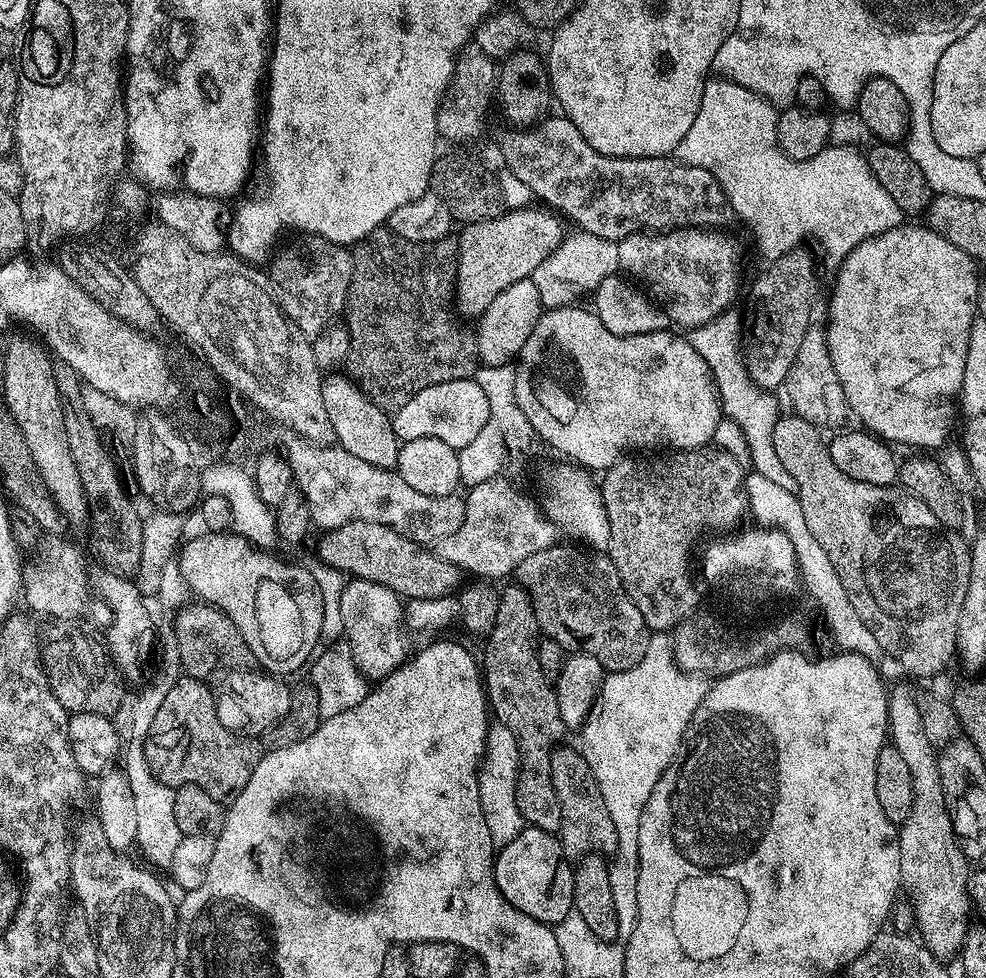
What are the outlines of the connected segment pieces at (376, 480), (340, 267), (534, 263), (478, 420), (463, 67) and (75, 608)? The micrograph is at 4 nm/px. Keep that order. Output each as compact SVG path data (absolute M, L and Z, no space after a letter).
M299 438L293 441L286 451L286 457L292 467L295 487L304 495L304 502L309 504L311 523L316 528L341 528L346 522L355 520L382 522L382 526L398 530L398 534L416 544L434 546L446 538L446 534L454 534L454 530L462 526L463 495L431 497L414 490L396 470L370 466L370 462L362 462L362 458L344 448L309 444Z
M304 234L300 240L300 248L284 248L271 257L268 268L267 283L274 289L276 303L281 311L294 325L299 335L313 338L328 324L337 319L336 316L345 311L348 299L348 287L352 277L352 254L343 244L336 244L323 234Z
M534 207L513 208L496 220L469 223L465 227L468 229L459 233L460 253L456 259L454 308L461 317L479 318L502 290L514 282L531 277L541 262L549 259L552 251L563 242L566 229L560 225L561 217L541 207Z
M454 379L420 390L414 398L398 408L391 417L397 440L405 443L416 438L436 438L457 450L474 442L489 421L490 404L482 386L473 379Z
M469 42L460 49L455 59L456 65L444 96L440 99L436 115L436 130L441 137L462 144L466 140L476 140L484 128L484 107L488 99L493 99L498 88L498 64L475 42Z
M56 538L53 544L45 543L44 556L40 556L32 564L32 569L25 571L22 576L22 600L42 615L53 621L75 621L76 616L84 612L84 603L88 600L90 592L90 576L84 570L84 558L79 550L72 544Z

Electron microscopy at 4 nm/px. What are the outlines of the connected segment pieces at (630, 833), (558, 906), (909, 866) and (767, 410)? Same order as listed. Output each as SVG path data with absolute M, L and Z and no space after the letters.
M652 634L638 666L605 675L594 707L579 729L579 751L592 767L610 822L614 822L617 848L608 865L608 874L621 937L627 938L632 933L638 914L638 822L642 820L644 803L676 757L688 719L698 710L705 691L703 679L677 667L669 637Z
M526 826L514 842L495 853L492 876L507 904L530 914L540 924L555 926L573 911L572 869L553 833Z
M892 688L888 697L888 735L890 743L902 754L910 766L912 805L906 818L899 825L900 882L903 891L912 899L912 912L916 915L916 928L924 947L941 962L948 962L952 955L964 947L970 921L970 861L954 834L952 819L942 794L942 778L938 774L937 745L926 738L922 714L918 714L913 693L904 688Z
M736 308L723 312L718 319L703 324L702 327L691 329L688 339L691 345L702 355L703 360L711 368L712 378L716 382L717 392L720 396L721 411L740 428L748 448L753 471L773 479L786 489L793 489L790 474L775 453L773 430L779 420L781 410L778 406L776 394L769 389L760 388L751 379L748 367L744 362L744 316Z

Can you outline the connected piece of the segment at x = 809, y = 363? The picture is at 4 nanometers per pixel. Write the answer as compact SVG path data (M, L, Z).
M823 327L809 328L806 338L802 338L802 346L798 346L798 358L794 358L794 366L790 366L790 374L786 374L782 392L788 395L791 415L806 418L821 430L840 430L850 420L850 409L846 402L846 394L842 390L842 382L838 382L838 374L834 374L834 366L830 362L830 354L826 343L826 332Z

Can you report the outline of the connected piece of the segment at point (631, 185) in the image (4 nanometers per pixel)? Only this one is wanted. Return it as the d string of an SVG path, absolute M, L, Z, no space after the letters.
M552 114L547 118L539 121L535 126L525 127L523 130L510 130L514 132L504 132L500 136L500 152L504 155L503 167L513 172L514 176L529 186L533 197L546 205L549 209L555 210L561 217L570 219L576 223L577 229L589 232L590 234L598 234L598 238L606 238L607 240L622 241L630 234L635 232L646 232L649 230L671 230L673 228L708 228L716 226L720 219L726 213L726 201L724 192L718 186L718 182L714 178L714 174L710 174L706 170L702 170L698 166L686 166L681 164L679 160L672 156L607 156L598 150L594 150L594 146L590 146L590 142L586 142L586 138L582 138L582 134L578 134L578 126L574 126L574 122L570 122L568 117L563 114Z

